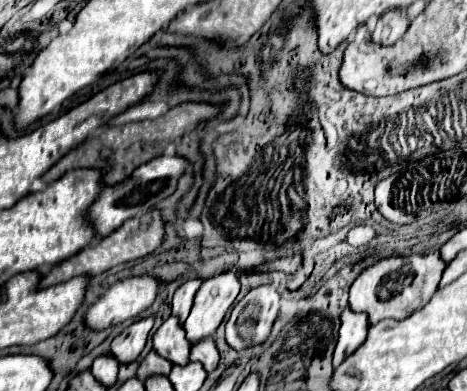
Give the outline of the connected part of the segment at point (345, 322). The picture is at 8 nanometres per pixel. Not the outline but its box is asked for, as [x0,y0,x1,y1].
[332,308,368,368]

